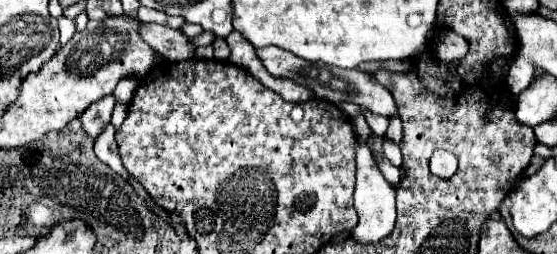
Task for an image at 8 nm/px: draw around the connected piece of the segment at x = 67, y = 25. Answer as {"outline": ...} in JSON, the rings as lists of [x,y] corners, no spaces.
{"outline":[[[59,17],[59,31],[61,31],[61,45],[67,45],[69,39],[73,37],[73,33],[75,33],[73,21],[67,19],[67,17]]]}

